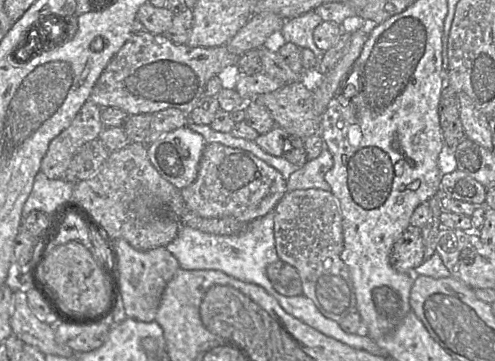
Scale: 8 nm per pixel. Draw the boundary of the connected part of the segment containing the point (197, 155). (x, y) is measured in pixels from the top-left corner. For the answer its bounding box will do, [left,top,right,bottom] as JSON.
[146,127,206,189]

